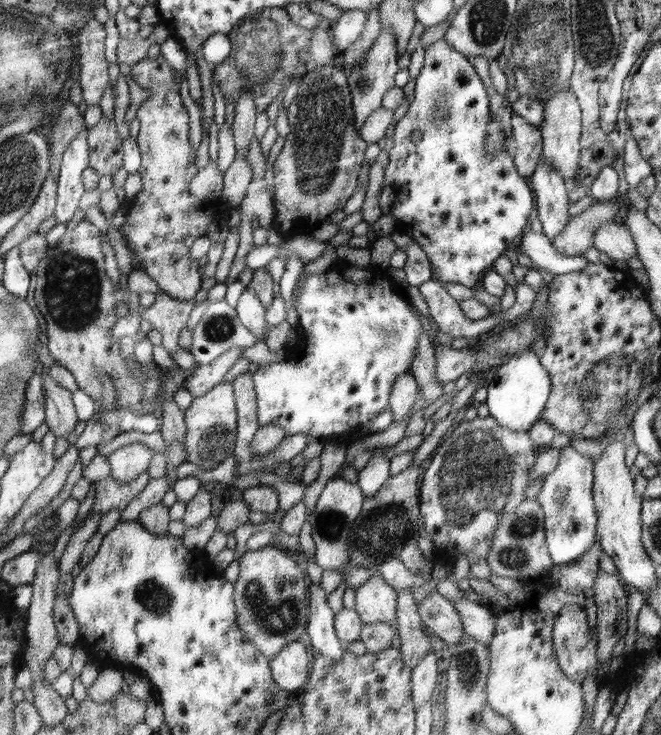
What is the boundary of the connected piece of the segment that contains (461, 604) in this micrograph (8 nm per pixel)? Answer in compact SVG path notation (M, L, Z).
M463 598L456 604L455 609L461 614L464 633L474 637L488 648L494 637L495 618L491 612L480 603Z

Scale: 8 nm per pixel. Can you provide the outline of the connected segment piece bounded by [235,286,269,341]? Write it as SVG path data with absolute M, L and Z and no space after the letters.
M247 286L240 295L235 311L240 322L253 332L254 337L258 337L260 341L266 340L269 328L265 317L267 308Z

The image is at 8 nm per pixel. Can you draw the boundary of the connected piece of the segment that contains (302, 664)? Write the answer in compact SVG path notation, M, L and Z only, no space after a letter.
M301 641L287 644L270 662L271 677L282 690L299 694L307 684L310 672L310 658Z

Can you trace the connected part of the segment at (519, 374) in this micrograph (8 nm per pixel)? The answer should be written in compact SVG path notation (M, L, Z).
M530 350L500 365L496 374L488 374L484 386L488 391L485 403L490 409L489 416L512 432L528 432L532 426L542 420L544 407L551 397L551 374L538 356Z

